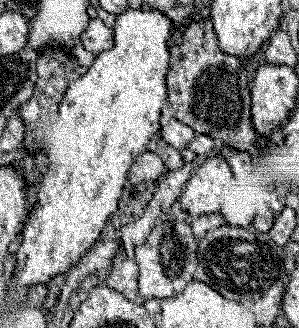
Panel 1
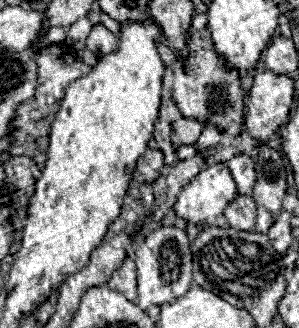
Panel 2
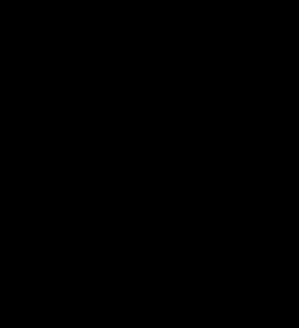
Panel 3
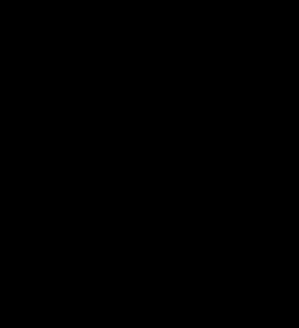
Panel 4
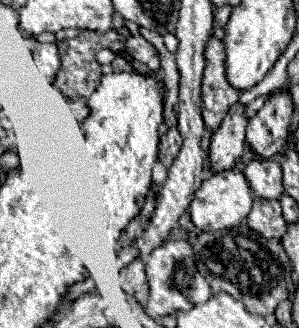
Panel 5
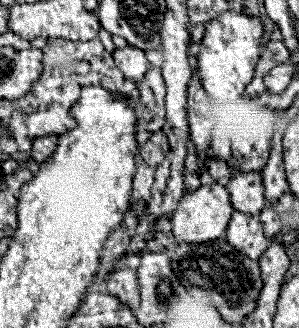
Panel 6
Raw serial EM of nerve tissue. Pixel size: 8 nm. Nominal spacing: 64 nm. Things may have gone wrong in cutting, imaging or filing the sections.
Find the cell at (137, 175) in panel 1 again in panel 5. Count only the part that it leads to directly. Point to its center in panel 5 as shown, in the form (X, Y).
(170, 145)

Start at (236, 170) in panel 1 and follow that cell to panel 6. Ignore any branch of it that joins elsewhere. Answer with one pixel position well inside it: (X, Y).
(248, 193)

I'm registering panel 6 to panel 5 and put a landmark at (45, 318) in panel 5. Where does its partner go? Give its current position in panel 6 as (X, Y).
(66, 309)

